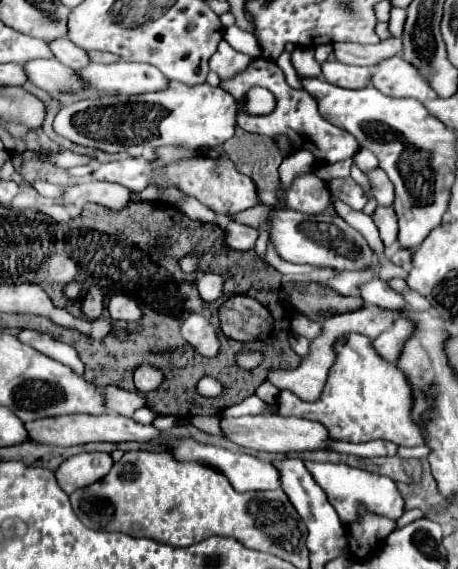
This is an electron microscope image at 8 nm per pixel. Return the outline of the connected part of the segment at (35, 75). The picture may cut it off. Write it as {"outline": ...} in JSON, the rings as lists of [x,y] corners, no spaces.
{"outline":[[[28,60],[24,62],[24,72],[34,86],[50,94],[82,88],[82,80],[76,72],[72,68],[64,68],[58,60]]]}

